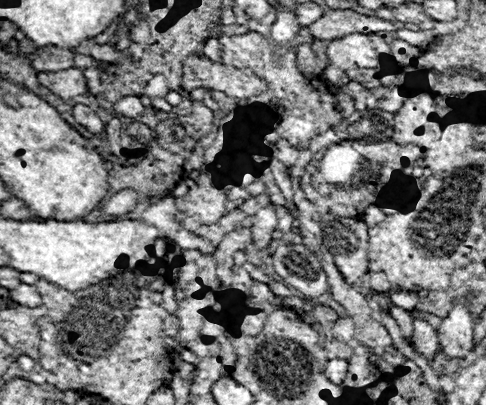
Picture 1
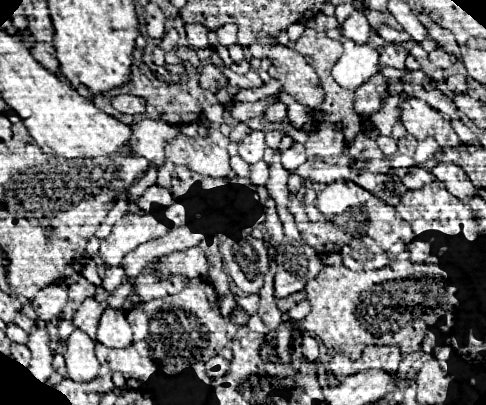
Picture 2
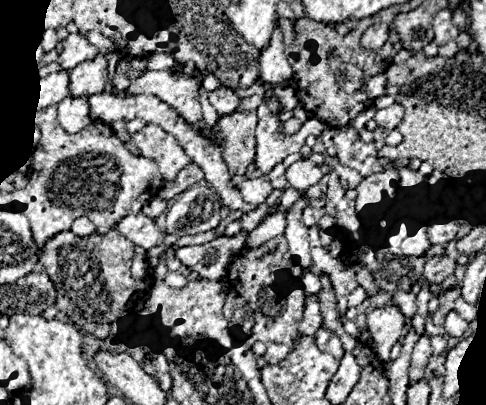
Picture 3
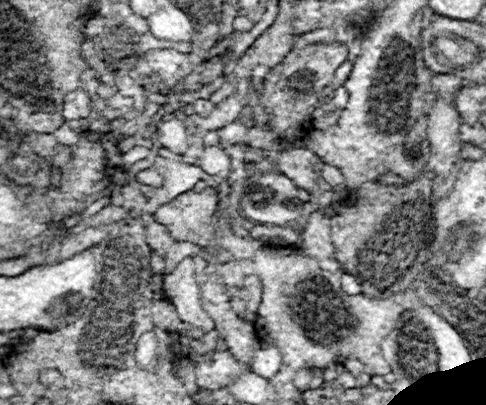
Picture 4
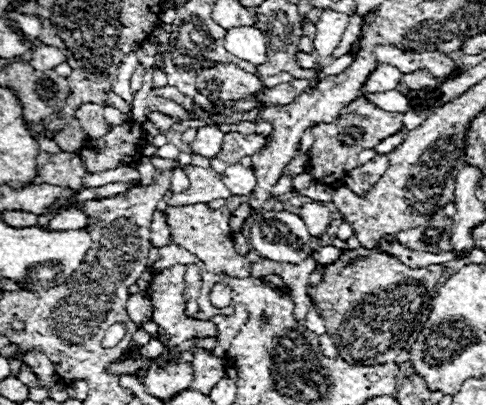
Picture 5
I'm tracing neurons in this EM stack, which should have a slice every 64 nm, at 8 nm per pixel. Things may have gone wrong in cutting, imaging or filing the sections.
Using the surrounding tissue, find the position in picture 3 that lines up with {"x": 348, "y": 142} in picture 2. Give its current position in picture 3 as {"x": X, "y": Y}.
{"x": 339, "y": 263}

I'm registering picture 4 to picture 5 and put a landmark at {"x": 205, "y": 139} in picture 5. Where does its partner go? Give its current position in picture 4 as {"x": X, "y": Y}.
{"x": 166, "y": 130}

